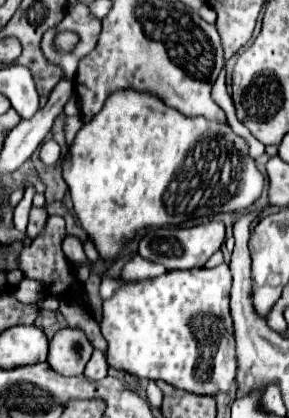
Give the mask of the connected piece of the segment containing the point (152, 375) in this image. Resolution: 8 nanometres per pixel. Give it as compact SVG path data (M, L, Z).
M222 263L214 269L166 271L156 279L142 279L120 287L108 301L104 301L104 317L100 323L102 335L108 341L108 365L132 373L138 379L160 379L196 395L226 393L236 377L229 305L231 276L230 267Z

